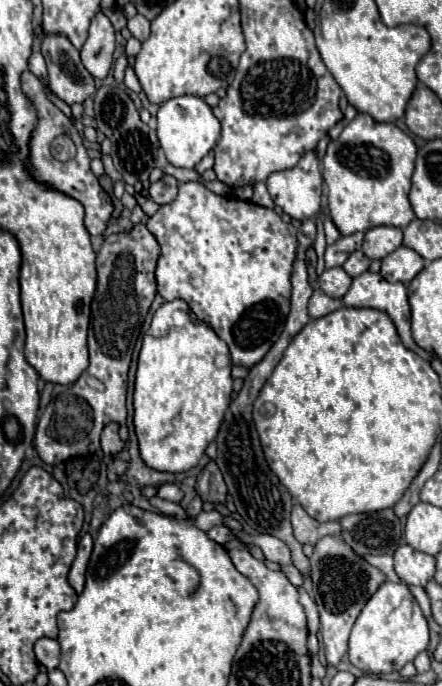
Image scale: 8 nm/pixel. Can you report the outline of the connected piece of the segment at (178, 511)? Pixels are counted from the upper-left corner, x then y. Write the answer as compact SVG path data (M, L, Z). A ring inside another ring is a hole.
M157 495L152 497L150 504L160 512L178 519L190 519L187 512L177 503L161 499Z

